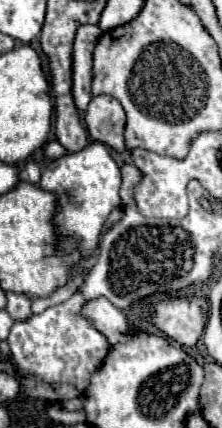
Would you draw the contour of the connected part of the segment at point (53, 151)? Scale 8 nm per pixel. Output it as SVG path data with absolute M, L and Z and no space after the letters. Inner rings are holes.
M53 139L44 146L43 153L48 159L54 160L67 153L67 150L56 139Z

